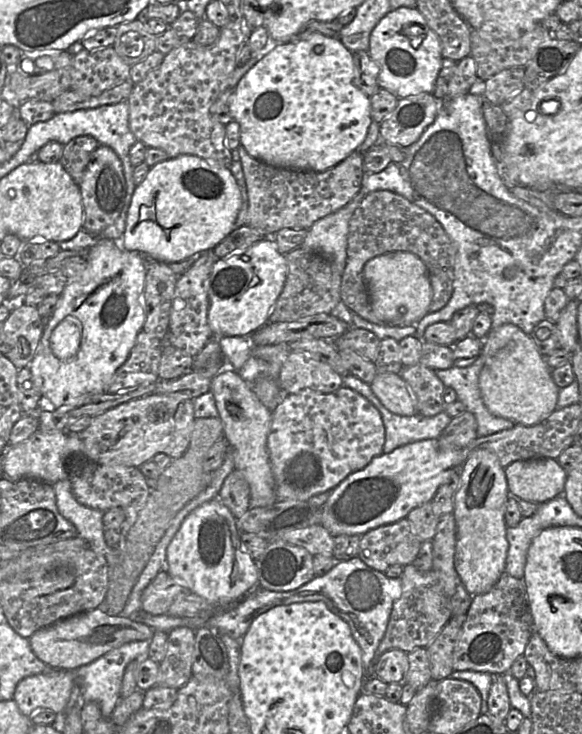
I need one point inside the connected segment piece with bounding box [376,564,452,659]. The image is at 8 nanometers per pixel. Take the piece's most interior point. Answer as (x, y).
(422, 611)

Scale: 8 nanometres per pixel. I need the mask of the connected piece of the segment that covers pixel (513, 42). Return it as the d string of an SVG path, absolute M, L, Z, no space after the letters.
M537 24L519 38L487 41L477 30L470 29L470 55L476 62L477 77L486 81L504 69L524 67L538 47L551 39L553 34L541 24Z

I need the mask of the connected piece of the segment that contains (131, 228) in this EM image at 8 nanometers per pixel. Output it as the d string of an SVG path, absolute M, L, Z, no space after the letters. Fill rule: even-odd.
M179 155L150 168L143 182L135 189L121 245L127 251L148 254L158 262L176 263L204 251L213 251L235 228L241 209L240 188L229 168L214 160L196 155Z

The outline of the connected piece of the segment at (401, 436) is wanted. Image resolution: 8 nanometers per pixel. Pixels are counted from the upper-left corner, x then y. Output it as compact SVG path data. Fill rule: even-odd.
M353 375L344 376L343 385L360 393L380 412L385 427L383 454L389 454L406 444L438 439L452 420L444 411L433 417L424 417L419 414L399 416L391 413L373 393L370 385Z

